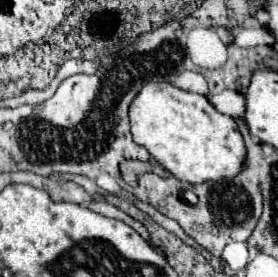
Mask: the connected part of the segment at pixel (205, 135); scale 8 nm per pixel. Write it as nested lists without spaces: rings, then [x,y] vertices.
[[[148,82],[130,106],[132,138],[166,170],[188,184],[234,178],[246,164],[246,146],[234,118],[218,112],[206,96],[180,90],[170,82]]]

